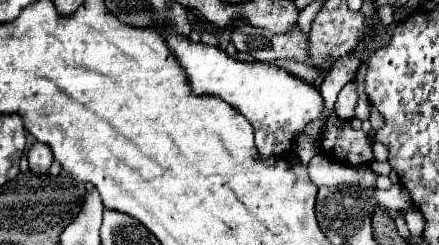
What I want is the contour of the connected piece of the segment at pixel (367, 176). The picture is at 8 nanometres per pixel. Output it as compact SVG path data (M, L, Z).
M315 154L307 166L311 182L315 186L335 186L335 184L363 184L375 186L377 174L369 168L349 168L329 160L325 154Z

